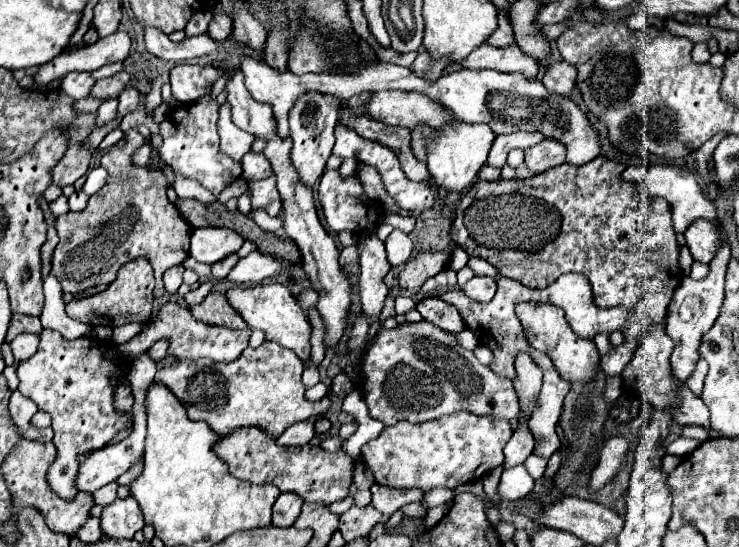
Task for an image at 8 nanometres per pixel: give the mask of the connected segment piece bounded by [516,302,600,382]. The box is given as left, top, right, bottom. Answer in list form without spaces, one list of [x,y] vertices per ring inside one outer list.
[[[520,302],[520,304],[516,304],[516,316],[520,318],[520,322],[524,326],[526,340],[530,342],[530,346],[548,354],[564,380],[586,382],[594,376],[596,366],[600,362],[596,346],[594,346],[592,340],[580,338],[580,336],[576,336],[576,332],[572,332],[572,328],[564,320],[564,312],[560,308],[556,308],[554,304]]]

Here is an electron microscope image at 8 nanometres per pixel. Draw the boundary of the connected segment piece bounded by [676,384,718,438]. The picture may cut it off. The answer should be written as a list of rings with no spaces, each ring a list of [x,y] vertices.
[[[684,384],[684,388],[680,388],[680,408],[676,408],[676,422],[680,426],[686,426],[686,424],[702,424],[708,434],[712,438],[716,438],[718,434],[714,434],[710,430],[710,422],[708,422],[708,408],[704,406],[704,402],[700,398],[696,398],[690,388]]]

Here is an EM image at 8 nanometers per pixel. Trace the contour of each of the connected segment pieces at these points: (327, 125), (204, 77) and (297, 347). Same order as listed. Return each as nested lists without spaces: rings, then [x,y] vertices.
[[[306,92],[302,98],[298,98],[298,102],[292,106],[292,110],[288,114],[290,136],[292,136],[290,160],[292,160],[294,170],[298,172],[300,182],[308,188],[312,188],[320,180],[320,176],[326,168],[326,160],[332,154],[334,126],[338,122],[338,106],[340,106],[340,100],[330,94]]]
[[[180,64],[170,70],[170,86],[172,94],[182,104],[194,104],[196,100],[204,98],[212,84],[224,74],[224,68],[214,66],[190,66]]]
[[[256,284],[250,288],[230,288],[226,292],[228,302],[242,314],[250,328],[262,330],[268,340],[278,342],[284,348],[296,352],[302,360],[310,358],[310,322],[298,304],[298,298],[284,284]]]

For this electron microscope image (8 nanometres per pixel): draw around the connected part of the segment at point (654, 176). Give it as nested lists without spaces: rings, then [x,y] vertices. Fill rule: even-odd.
[[[650,164],[644,176],[644,190],[648,196],[662,196],[670,202],[672,206],[672,220],[674,220],[674,230],[684,232],[696,218],[706,218],[714,220],[716,218],[716,208],[710,200],[706,200],[702,186],[698,184],[696,176],[690,170],[682,170],[678,166],[660,166],[660,164]]]

